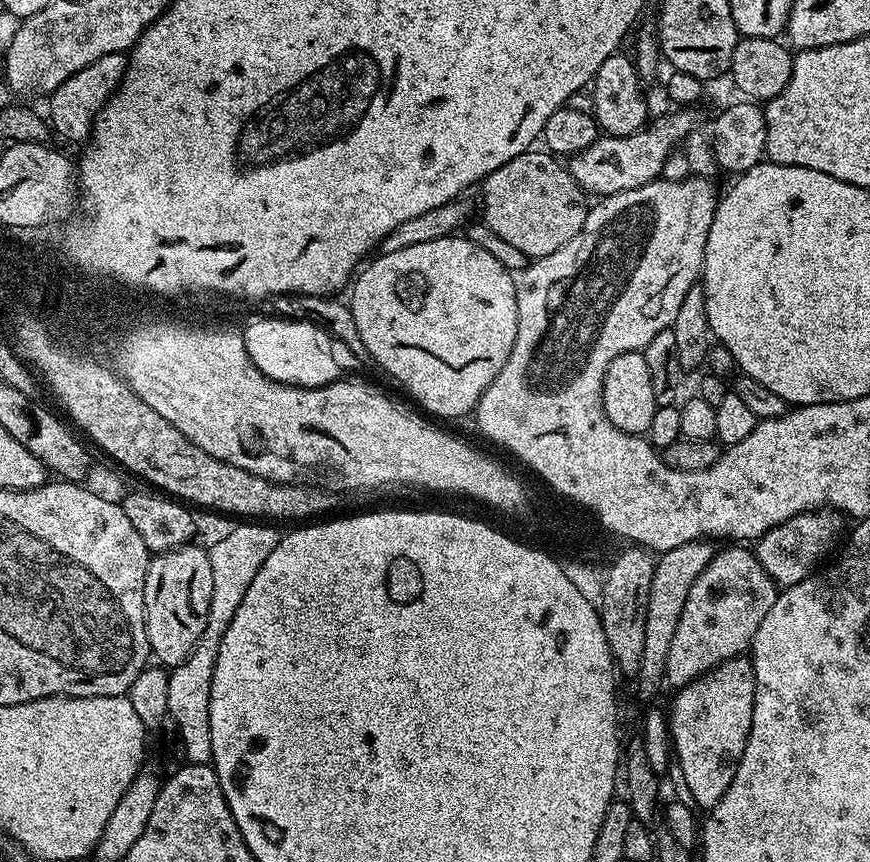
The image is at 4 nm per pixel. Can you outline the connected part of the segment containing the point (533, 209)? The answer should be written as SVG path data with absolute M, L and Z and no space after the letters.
M529 150L510 158L506 166L494 170L479 185L480 204L484 207L482 223L498 238L510 242L517 250L522 250L529 258L539 258L554 254L586 222L590 207L589 197L580 184L564 168L559 159L547 150Z

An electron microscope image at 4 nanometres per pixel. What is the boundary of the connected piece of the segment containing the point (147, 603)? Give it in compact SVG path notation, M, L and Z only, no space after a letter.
M189 542L168 552L155 553L149 559L144 583L144 625L151 655L157 665L171 670L184 664L194 650L194 642L206 630L214 574L210 574L208 548Z

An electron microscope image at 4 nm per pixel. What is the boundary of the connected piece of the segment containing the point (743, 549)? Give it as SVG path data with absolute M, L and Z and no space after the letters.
M724 546L721 550L713 551L712 557L708 565L702 570L702 574L698 574L698 578L694 578L694 586L690 586L690 594L686 594L686 606L682 606L682 618L678 618L678 626L674 630L674 638L670 641L670 650L666 653L666 670L664 671L664 680L666 684L672 687L672 690L685 688L692 680L697 680L699 676L705 676L711 668L717 668L723 660L729 660L735 656L747 653L752 647L752 639L758 630L758 626L762 626L762 618L766 618L766 614L770 611L770 606L774 606L778 595L778 585L772 580L770 574L766 572L762 564L756 557L755 551L748 546Z

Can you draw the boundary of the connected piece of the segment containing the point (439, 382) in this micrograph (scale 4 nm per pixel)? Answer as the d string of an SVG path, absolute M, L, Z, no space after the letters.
M464 234L443 236L434 242L421 242L419 246L406 246L406 250L394 250L394 254L380 254L376 258L373 264L365 263L350 284L350 307L354 314L354 323L358 326L358 334L366 346L371 363L374 362L382 371L389 372L426 411L433 412L436 416L464 416L467 412L469 415L482 398L486 386L494 382L498 370L506 366L506 358L510 358L510 350L518 334L516 280L513 273L508 272L506 266L502 266L502 262L498 262L486 250L482 250L482 246L470 242Z

